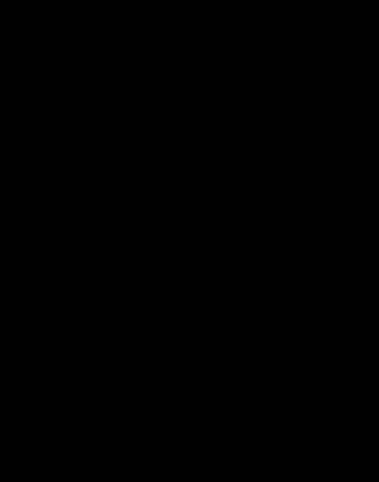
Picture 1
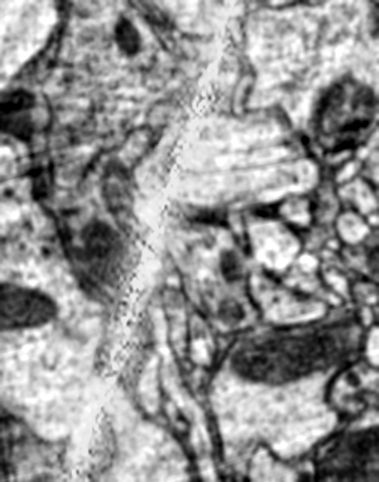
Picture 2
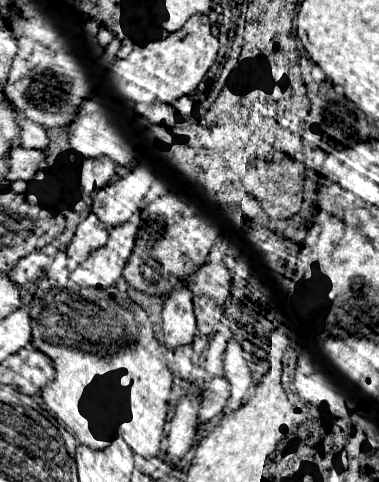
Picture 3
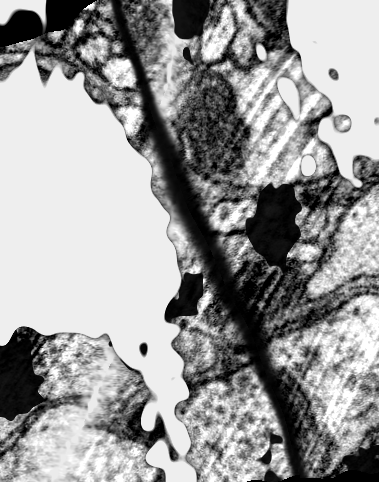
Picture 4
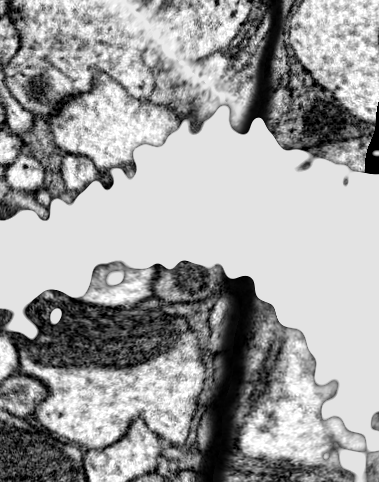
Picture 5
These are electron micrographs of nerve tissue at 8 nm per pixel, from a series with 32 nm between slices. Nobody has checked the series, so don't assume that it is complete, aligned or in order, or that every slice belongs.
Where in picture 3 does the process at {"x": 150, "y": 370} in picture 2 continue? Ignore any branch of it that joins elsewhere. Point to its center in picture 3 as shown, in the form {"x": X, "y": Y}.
{"x": 238, "y": 371}

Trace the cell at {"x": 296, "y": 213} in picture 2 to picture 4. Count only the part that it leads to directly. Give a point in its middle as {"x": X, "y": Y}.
{"x": 128, "y": 120}

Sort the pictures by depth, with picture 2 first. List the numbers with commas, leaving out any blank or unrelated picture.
2, 3, 5, 4

